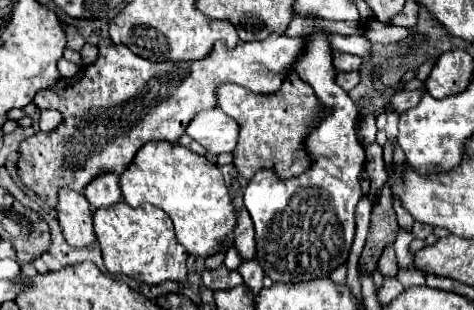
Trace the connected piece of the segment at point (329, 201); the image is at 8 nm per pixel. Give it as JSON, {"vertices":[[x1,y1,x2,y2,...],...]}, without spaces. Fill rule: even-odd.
{"vertices":[[324,32,306,36,306,50,294,72,314,88,330,114,306,138,312,168,294,178,278,178,272,170,260,170,244,190,244,206,256,226,256,260,274,282,324,278,346,262,354,240,354,208,362,198,360,172,366,160,356,130,360,112,334,82,332,46]]}

